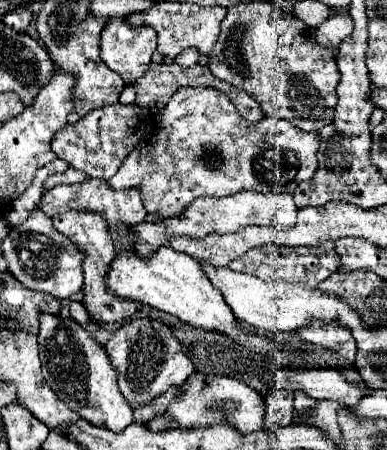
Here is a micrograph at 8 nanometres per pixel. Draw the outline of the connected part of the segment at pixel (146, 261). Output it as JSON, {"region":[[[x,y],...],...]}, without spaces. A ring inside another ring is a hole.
{"region":[[[160,246],[150,256],[142,256],[136,250],[124,248],[110,262],[106,282],[108,282],[106,284],[108,290],[120,298],[144,302],[148,306],[154,306],[154,308],[164,310],[168,314],[174,314],[180,320],[184,320],[192,326],[204,328],[204,330],[224,332],[224,334],[232,336],[234,340],[238,340],[240,344],[244,344],[256,352],[264,352],[264,354],[276,354],[278,352],[276,342],[236,328],[236,318],[232,316],[232,310],[226,306],[220,290],[214,288],[212,282],[204,276],[198,262],[184,252],[172,250],[170,246]]]}

